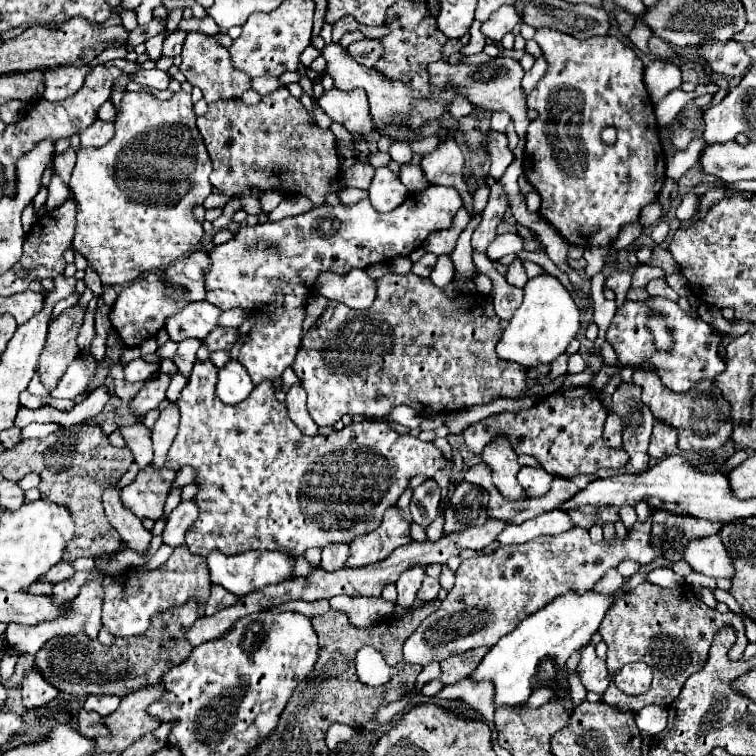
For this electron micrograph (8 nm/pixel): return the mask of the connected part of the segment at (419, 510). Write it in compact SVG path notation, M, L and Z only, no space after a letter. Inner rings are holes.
M425 480L421 486L417 486L413 490L413 498L409 504L413 522L421 526L429 526L437 516L439 502L441 502L441 490L435 480Z

